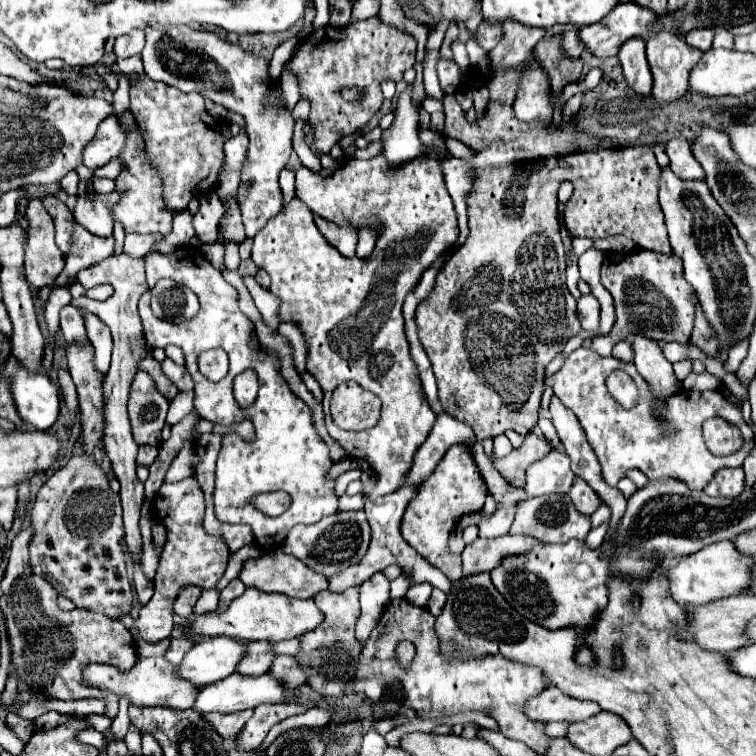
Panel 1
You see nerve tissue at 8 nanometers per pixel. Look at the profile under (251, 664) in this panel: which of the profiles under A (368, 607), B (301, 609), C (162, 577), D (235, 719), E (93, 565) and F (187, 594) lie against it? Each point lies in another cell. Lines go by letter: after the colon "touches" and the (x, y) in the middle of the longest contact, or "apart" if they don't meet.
A: apart
B: touches (259, 640)
C: apart
D: apart
E: apart
F: apart

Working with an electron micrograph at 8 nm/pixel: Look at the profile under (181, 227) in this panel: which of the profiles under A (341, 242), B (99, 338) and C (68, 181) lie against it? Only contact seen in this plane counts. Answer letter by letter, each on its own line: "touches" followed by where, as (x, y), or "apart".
A: apart
B: apart
C: apart

